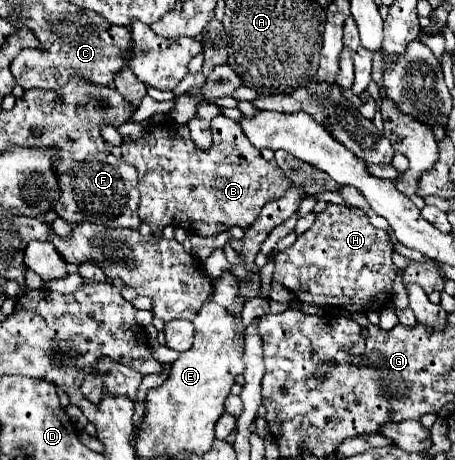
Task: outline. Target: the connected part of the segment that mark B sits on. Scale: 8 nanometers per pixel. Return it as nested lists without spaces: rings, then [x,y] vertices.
[[[218,115],[212,121],[212,147],[202,151],[194,145],[190,139],[186,125],[176,125],[174,121],[150,125],[140,139],[134,139],[132,143],[122,143],[122,159],[136,167],[138,171],[138,191],[140,191],[140,221],[152,227],[152,237],[160,239],[162,229],[166,225],[182,227],[188,233],[196,233],[202,237],[218,235],[234,225],[248,227],[256,221],[262,207],[268,201],[280,199],[288,187],[292,187],[292,181],[284,175],[284,171],[276,165],[274,151],[270,149],[256,149],[248,137],[244,137],[244,131],[240,129],[240,123],[234,119],[228,119],[226,115]]]

